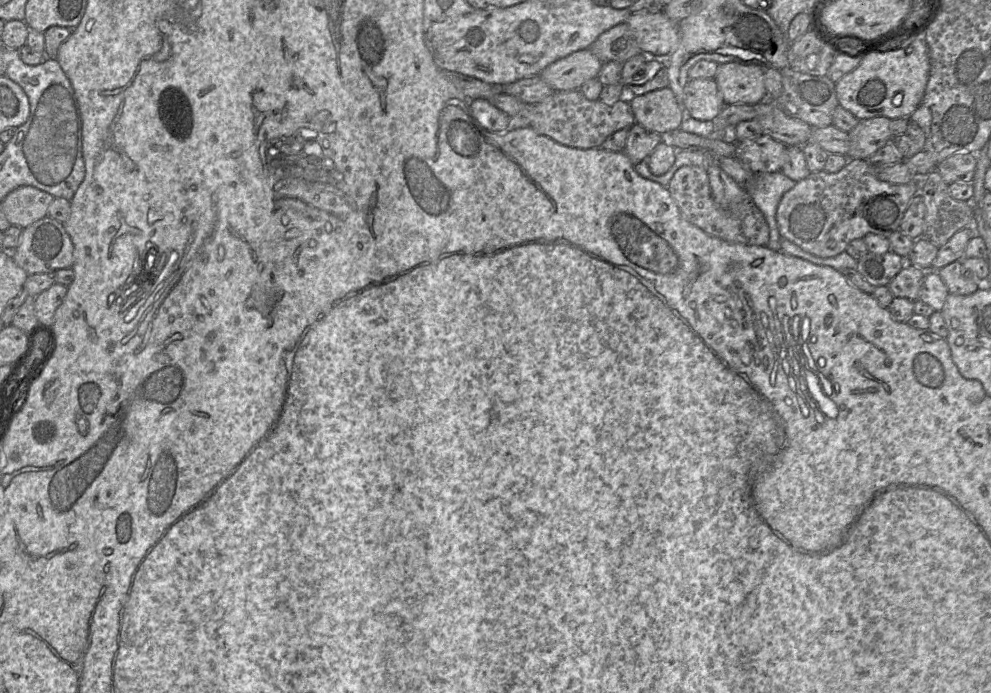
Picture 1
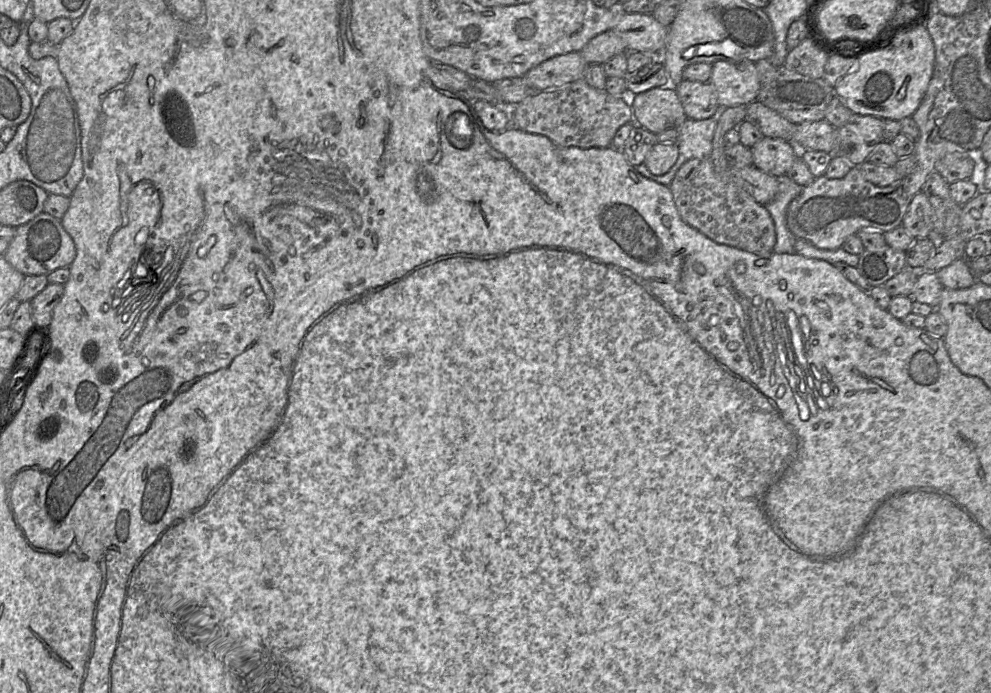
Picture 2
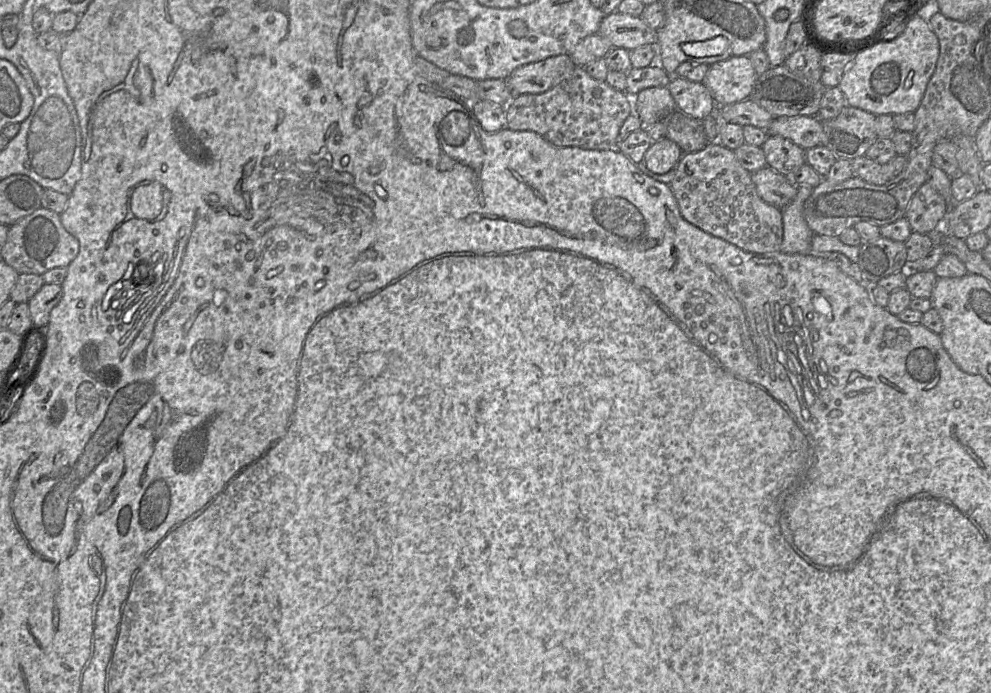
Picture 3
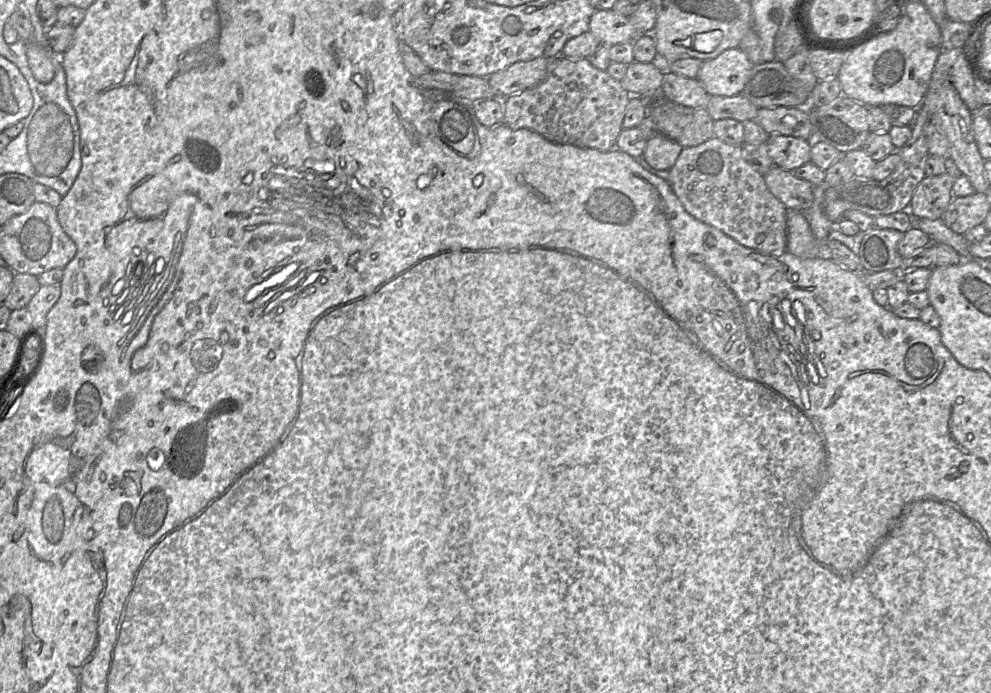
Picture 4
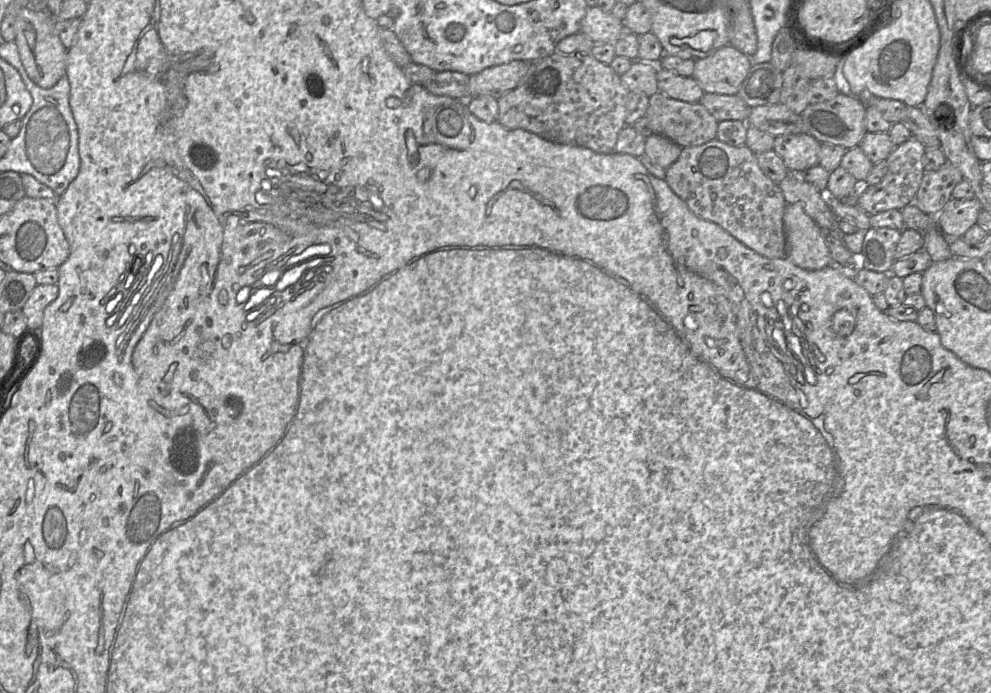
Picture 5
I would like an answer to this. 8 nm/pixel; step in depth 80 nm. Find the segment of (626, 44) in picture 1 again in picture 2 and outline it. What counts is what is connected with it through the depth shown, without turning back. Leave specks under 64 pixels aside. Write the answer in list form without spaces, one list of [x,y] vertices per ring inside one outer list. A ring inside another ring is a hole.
[[[611,29],[592,38],[580,52],[588,65],[602,65],[615,55],[628,53],[628,50],[624,40]]]

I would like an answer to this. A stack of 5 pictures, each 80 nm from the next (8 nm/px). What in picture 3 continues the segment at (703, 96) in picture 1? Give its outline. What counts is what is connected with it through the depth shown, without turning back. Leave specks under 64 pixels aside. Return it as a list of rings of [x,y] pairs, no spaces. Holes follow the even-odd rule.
[[[672,76],[667,87],[676,103],[676,108],[690,117],[703,121],[713,115],[719,107],[716,106],[709,89],[702,82]]]

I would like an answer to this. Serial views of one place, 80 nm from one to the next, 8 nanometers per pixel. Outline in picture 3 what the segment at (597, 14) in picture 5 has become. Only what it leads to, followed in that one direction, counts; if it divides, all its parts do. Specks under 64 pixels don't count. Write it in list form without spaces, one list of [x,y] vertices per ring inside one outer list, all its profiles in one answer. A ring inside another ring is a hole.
[[[614,11],[604,16],[598,33],[608,39],[612,47],[632,51],[646,44],[656,45],[657,30],[649,27],[640,16]]]

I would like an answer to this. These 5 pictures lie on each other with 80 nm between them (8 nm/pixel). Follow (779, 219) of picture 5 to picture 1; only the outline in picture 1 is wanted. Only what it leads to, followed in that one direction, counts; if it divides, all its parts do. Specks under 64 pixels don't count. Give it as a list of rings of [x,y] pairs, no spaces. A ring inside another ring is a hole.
[[[690,165],[679,168],[671,179],[668,190],[685,219],[707,234],[729,243],[768,245],[769,225],[753,200],[731,205],[727,209],[722,208],[713,198],[708,171],[703,167]]]

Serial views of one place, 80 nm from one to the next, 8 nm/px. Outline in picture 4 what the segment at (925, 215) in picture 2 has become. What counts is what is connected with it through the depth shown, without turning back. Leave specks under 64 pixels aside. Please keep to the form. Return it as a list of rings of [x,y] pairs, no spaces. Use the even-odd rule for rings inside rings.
[[[949,168],[936,176],[925,176],[915,189],[908,212],[913,219],[941,219],[949,203],[954,198],[953,184],[958,172]]]

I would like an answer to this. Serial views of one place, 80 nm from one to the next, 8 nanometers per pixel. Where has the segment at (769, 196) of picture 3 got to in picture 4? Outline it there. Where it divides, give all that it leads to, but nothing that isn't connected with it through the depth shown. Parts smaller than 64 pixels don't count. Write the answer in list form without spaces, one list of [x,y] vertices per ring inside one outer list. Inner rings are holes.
[[[772,167],[764,176],[769,191],[780,200],[787,210],[802,211],[814,201],[814,186],[793,175],[793,172]]]

